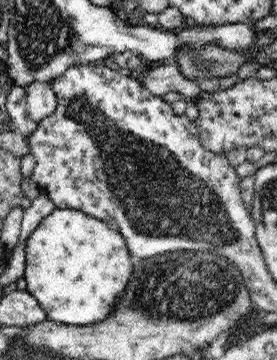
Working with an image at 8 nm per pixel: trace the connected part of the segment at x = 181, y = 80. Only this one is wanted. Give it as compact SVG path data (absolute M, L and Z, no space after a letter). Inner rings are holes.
M174 62L154 65L137 81L158 97L172 91L189 100L197 100L199 96L199 84L194 79L185 77L179 64Z

